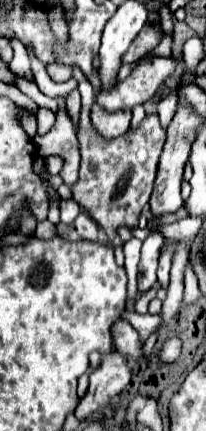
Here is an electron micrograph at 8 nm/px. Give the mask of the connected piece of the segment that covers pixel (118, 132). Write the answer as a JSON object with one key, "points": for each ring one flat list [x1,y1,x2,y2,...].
{"points":[[95,102,92,105,90,117,93,127,104,139,118,139,128,131,132,113,130,113,130,109,120,109,116,113,108,113]]}

